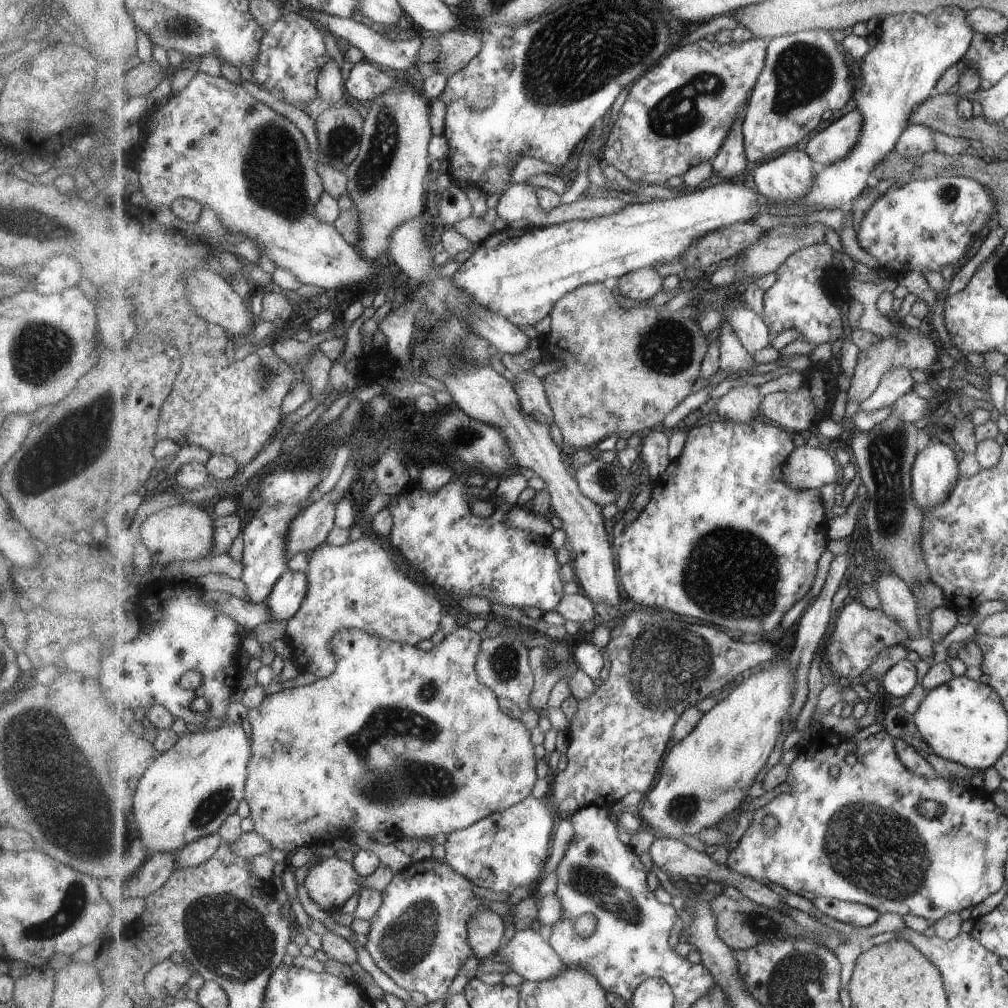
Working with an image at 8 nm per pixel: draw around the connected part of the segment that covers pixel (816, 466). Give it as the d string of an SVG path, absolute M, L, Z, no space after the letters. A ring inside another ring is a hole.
M822 445L796 446L782 468L782 479L795 490L821 490L830 482L840 482L842 468Z

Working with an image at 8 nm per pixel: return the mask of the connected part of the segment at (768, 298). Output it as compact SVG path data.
M823 243L813 245L792 254L776 272L777 282L764 292L763 318L773 335L789 328L799 332L798 340L819 346L825 342L837 342L843 338L843 312L837 299L839 285L844 281L843 270L834 263L837 249Z

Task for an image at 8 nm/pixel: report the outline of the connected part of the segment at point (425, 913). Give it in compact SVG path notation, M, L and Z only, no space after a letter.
M423 859L410 864L382 890L383 904L370 920L371 930L364 944L375 964L398 986L409 991L419 991L429 1002L447 997L447 992L462 972L466 963L475 956L468 934L468 923L475 911L489 909L489 901L479 896L477 885L458 873L444 859Z

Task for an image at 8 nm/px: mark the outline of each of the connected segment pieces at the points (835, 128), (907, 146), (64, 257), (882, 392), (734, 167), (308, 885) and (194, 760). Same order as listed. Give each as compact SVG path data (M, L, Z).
M853 109L811 138L805 151L818 168L829 167L850 155L862 137L863 129L863 113Z
M909 125L898 138L895 150L906 159L934 150L934 130L925 125Z
M67 253L49 257L31 280L30 287L41 294L55 294L63 288L79 285L77 280L82 278L78 261Z
M891 367L881 379L877 390L859 404L859 410L863 412L877 412L881 408L887 408L896 403L899 398L912 391L915 380L911 372L905 367Z
M746 110L738 117L718 156L710 160L716 175L729 182L741 181L742 174L747 172L747 166L749 166L743 130L745 112Z
M327 857L313 863L303 885L319 909L329 914L340 911L345 902L362 890L365 878L352 862Z
M223 722L217 730L194 728L180 737L166 753L156 754L152 765L139 778L139 790L135 794L133 814L137 818L138 838L148 848L151 856L157 859L163 853L179 851L203 837L218 832L221 825L246 798L246 782L249 776L249 761L252 755L252 738L247 738L241 725Z

